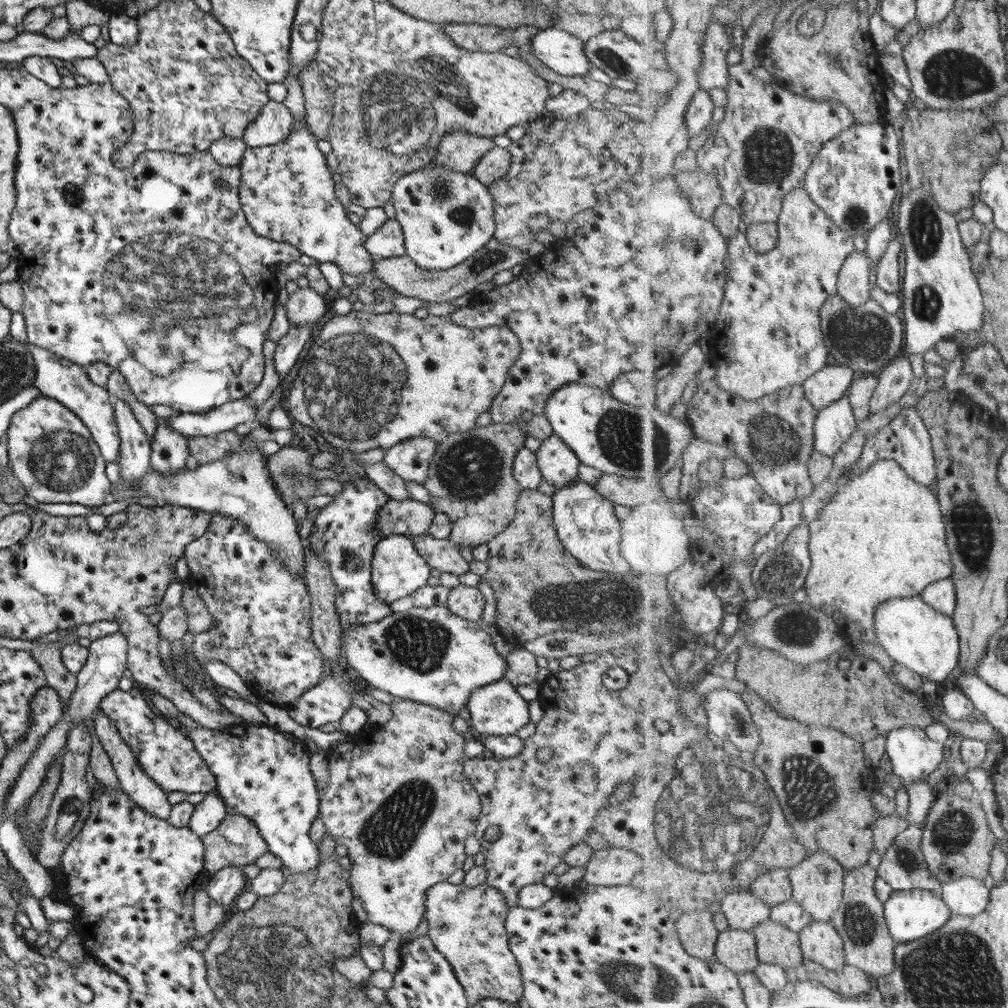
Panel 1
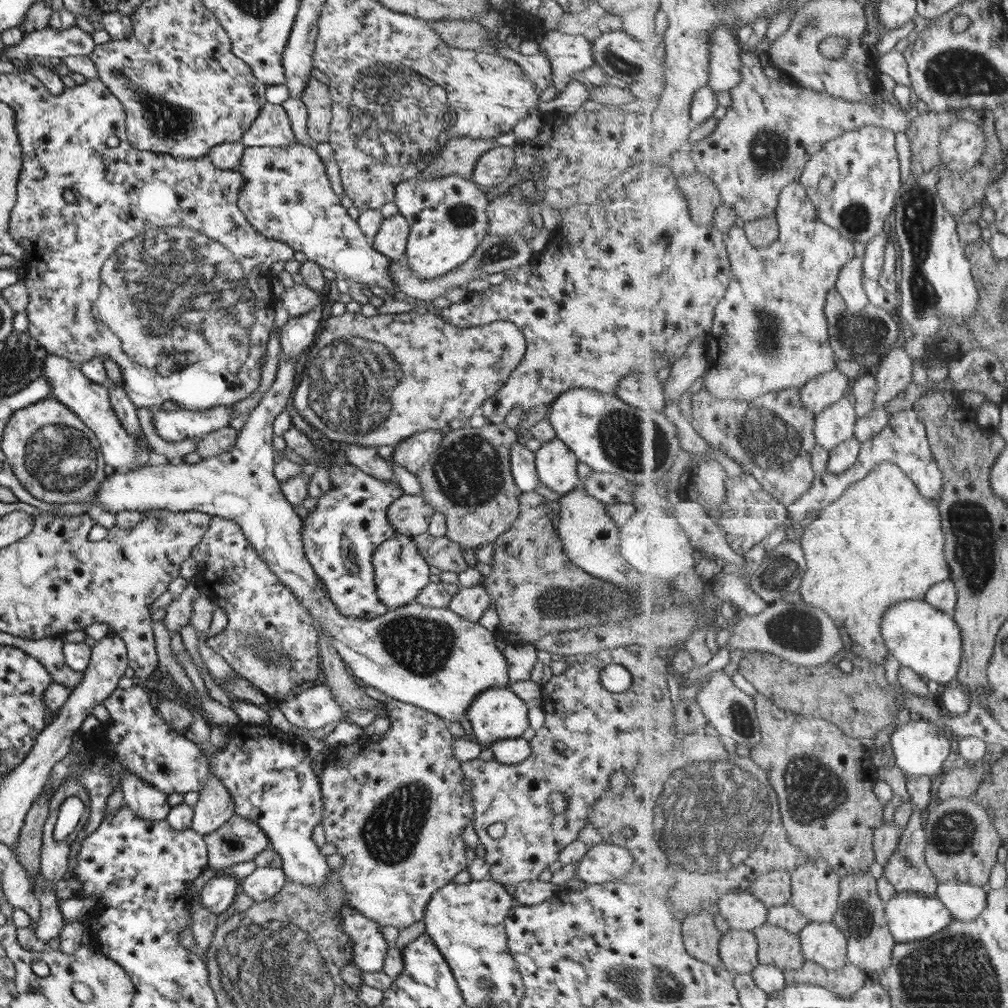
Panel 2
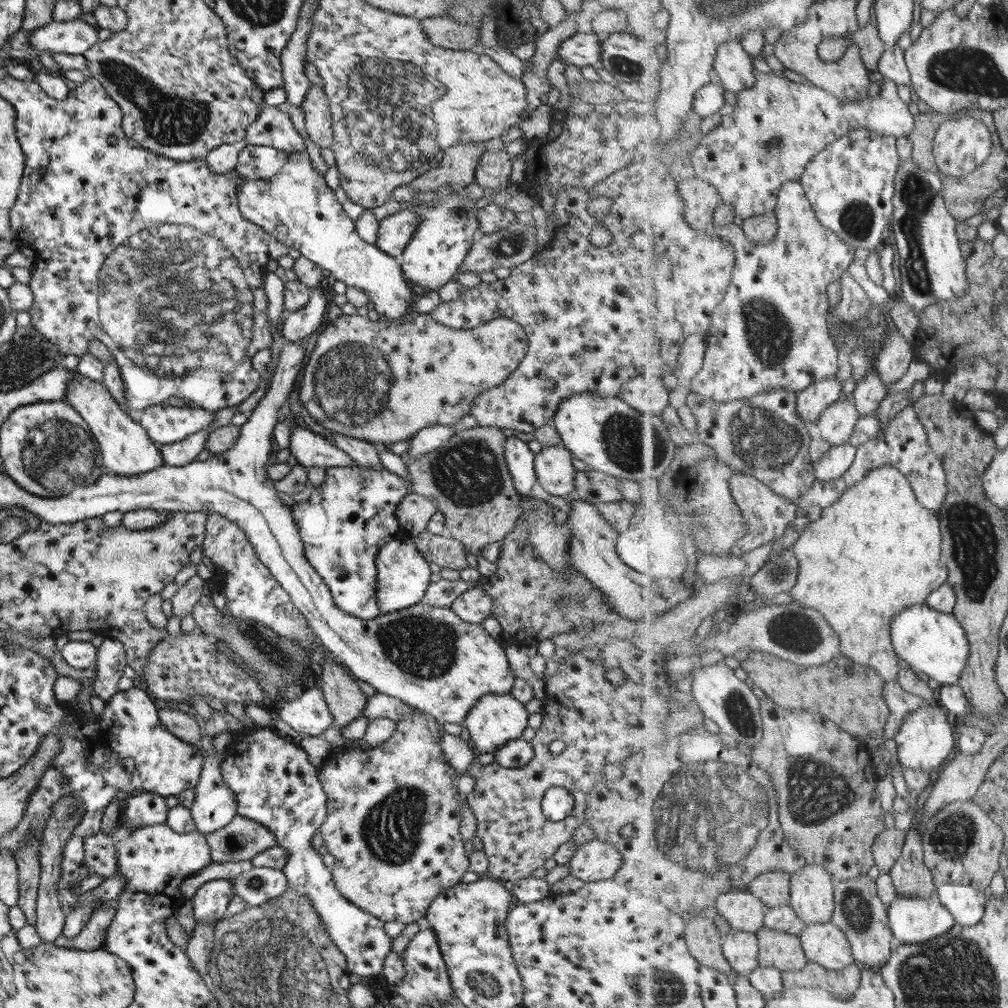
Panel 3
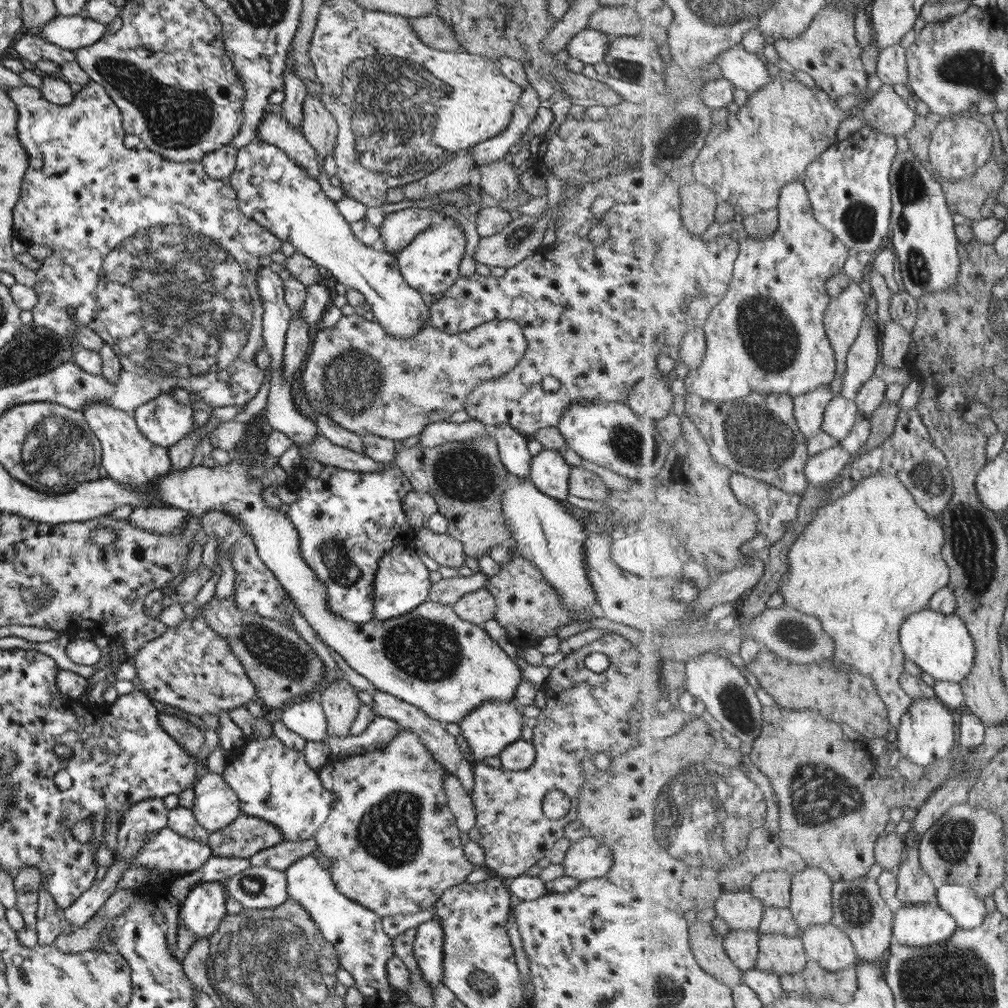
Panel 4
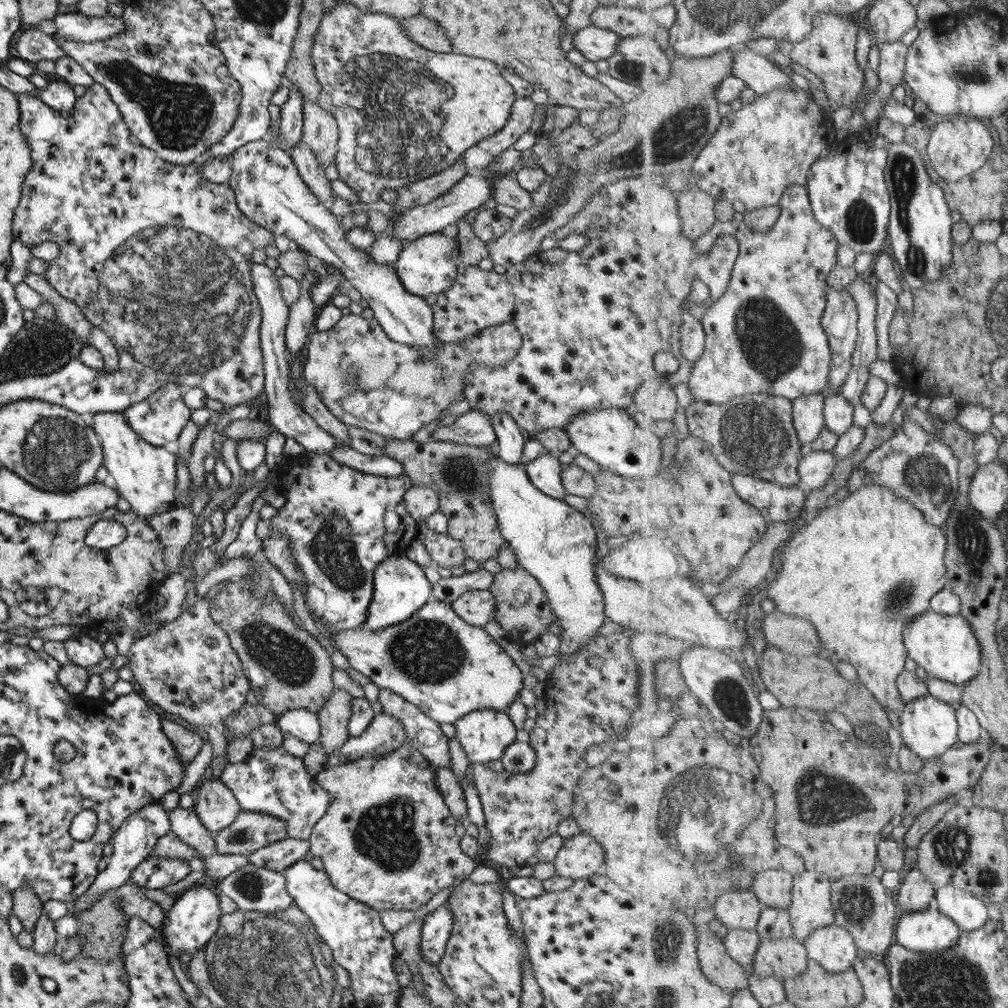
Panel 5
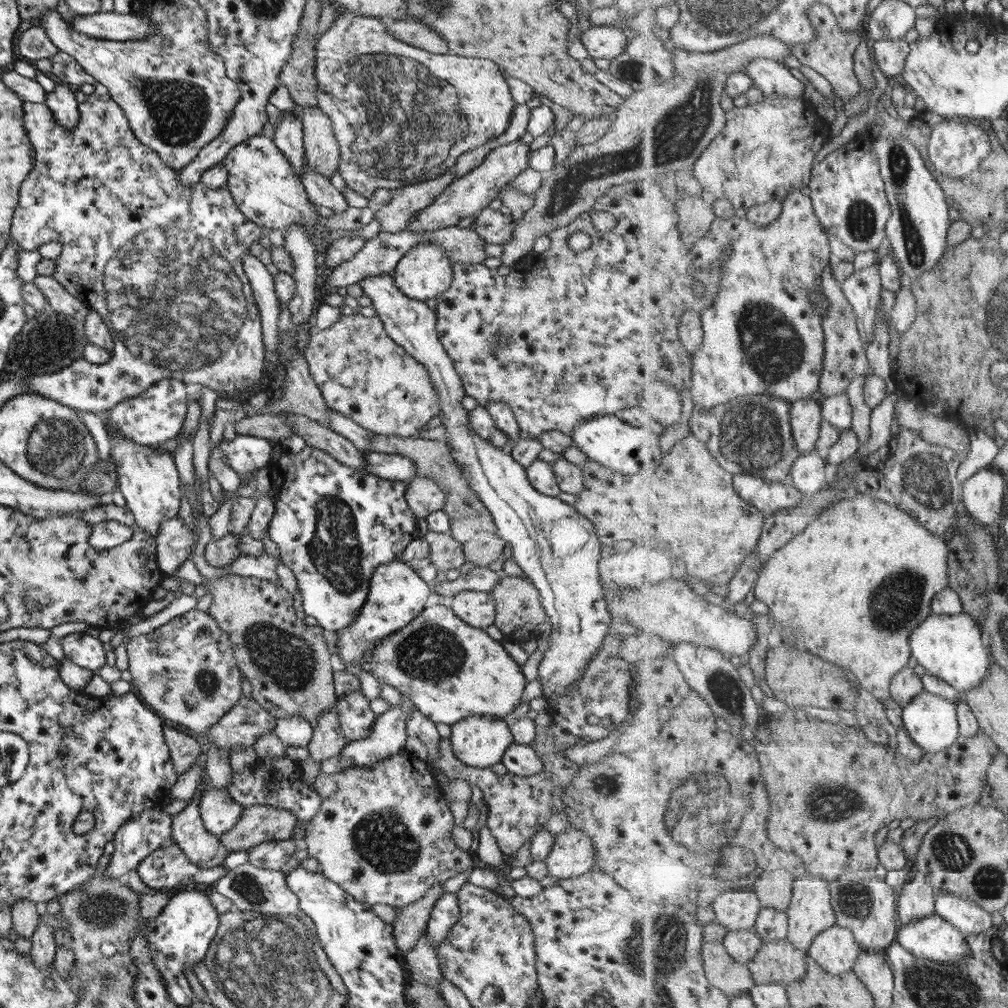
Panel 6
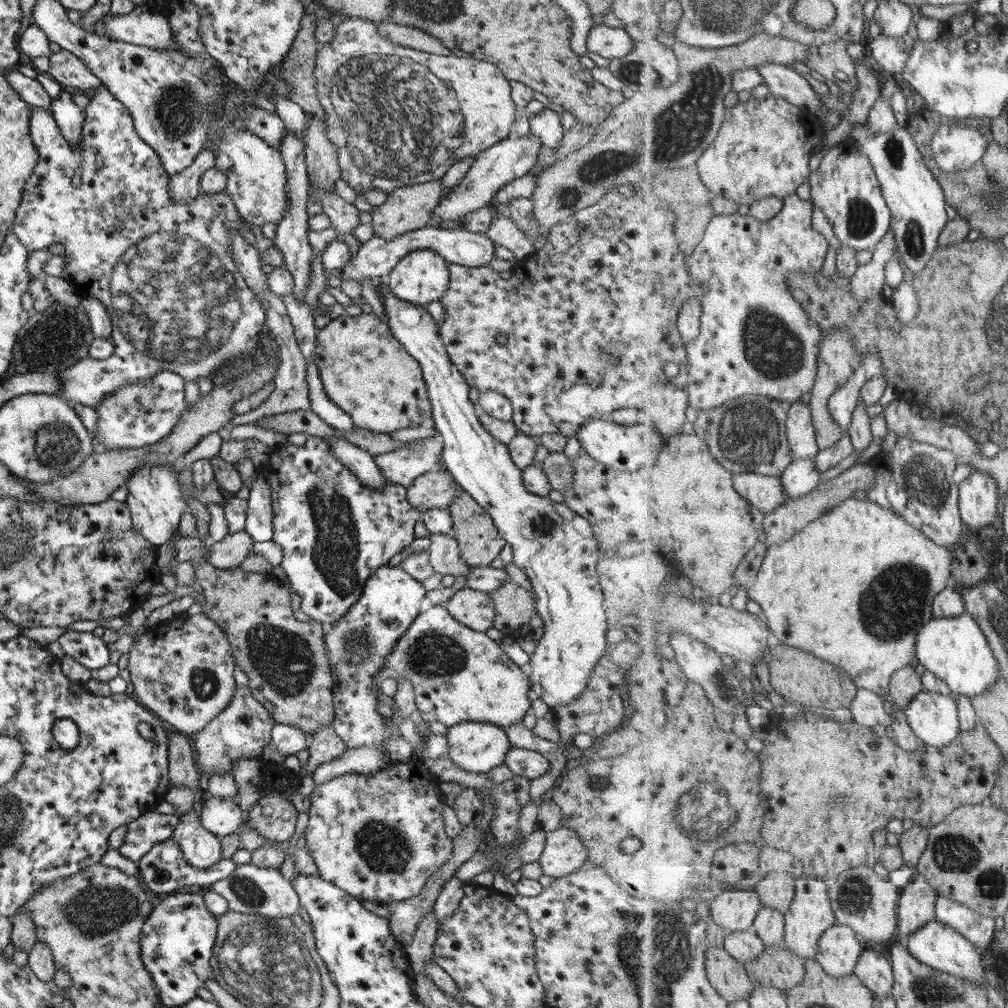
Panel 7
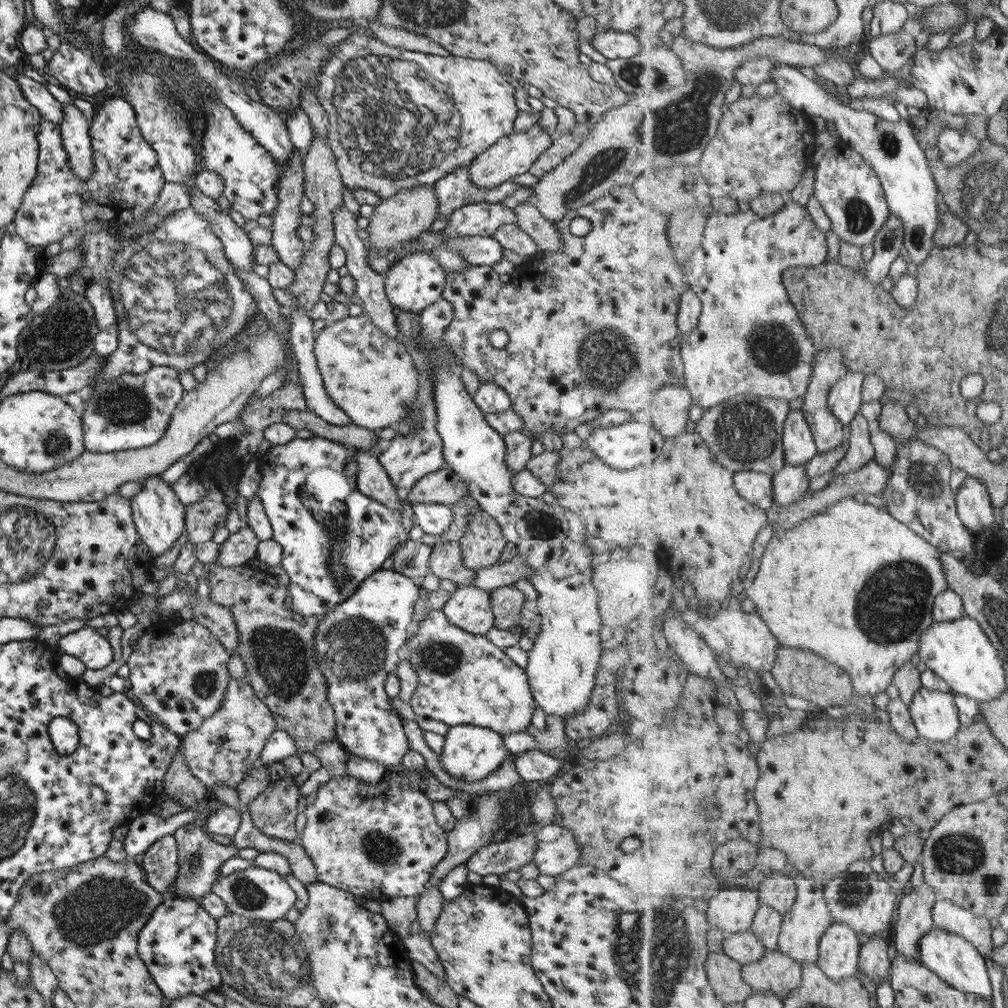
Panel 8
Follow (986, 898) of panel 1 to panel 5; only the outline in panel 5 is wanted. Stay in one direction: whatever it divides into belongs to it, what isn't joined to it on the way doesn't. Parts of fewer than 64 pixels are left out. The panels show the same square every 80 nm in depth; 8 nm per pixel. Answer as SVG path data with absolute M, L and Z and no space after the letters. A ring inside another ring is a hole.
M955 885L936 889L936 907L952 918L962 931L974 931L987 924L989 914L985 902Z

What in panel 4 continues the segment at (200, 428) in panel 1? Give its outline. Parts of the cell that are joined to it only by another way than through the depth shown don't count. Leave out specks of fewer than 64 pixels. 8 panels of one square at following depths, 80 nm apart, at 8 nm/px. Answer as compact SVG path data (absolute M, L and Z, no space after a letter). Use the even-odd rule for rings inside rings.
M169 391L135 408L129 415L148 442L160 447L175 444L194 426L192 410L177 403Z

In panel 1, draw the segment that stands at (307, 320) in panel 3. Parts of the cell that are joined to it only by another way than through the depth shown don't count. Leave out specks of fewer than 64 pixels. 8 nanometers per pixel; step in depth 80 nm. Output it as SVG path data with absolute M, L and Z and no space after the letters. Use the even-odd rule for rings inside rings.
M289 324L285 335L276 342L272 359L273 368L279 377L287 374L291 370L291 366L295 364L299 352L303 350L303 345L310 340L312 325L314 324L294 328L292 324Z

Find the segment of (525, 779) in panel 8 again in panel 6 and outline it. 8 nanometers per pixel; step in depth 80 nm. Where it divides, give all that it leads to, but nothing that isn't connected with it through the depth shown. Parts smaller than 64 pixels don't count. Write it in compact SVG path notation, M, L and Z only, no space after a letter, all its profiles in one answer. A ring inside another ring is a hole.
M515 743L505 750L500 764L505 772L524 777L537 774L542 767L541 760L530 746Z

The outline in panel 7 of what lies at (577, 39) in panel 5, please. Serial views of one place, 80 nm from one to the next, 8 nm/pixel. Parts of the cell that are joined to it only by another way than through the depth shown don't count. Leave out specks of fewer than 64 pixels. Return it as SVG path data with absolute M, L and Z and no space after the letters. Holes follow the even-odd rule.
M597 25L591 27L586 34L586 50L609 60L621 58L631 52L634 40L621 27Z

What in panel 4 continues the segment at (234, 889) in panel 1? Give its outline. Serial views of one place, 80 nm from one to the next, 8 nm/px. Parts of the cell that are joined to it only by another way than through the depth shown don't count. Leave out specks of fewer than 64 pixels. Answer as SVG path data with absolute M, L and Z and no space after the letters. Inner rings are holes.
M223 882L200 883L179 903L178 923L189 928L195 939L209 938L226 914L224 891Z

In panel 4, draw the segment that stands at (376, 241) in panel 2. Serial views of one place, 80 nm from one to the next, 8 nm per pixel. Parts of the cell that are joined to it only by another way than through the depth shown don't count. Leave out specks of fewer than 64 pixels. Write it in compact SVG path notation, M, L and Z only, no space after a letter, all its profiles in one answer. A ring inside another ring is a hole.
M403 208L403 210L386 214L378 228L384 250L395 255L407 246L415 235L432 225L441 216L443 214L437 214L433 208Z

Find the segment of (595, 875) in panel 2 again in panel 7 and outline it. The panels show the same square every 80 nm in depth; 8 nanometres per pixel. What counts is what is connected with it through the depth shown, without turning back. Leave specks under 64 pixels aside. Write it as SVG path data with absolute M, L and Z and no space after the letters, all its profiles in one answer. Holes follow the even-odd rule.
M558 826L546 832L544 847L537 862L543 875L559 878L587 865L587 858L587 849L579 835L573 829Z

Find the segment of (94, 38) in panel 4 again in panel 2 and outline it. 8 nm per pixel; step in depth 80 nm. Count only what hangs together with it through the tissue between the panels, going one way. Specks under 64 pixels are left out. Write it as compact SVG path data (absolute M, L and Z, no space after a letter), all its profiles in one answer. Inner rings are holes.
M74 24L63 30L53 30L47 26L38 31L23 33L17 44L4 48L4 54L8 60L25 59L26 56L65 58L87 55L93 49L91 35Z

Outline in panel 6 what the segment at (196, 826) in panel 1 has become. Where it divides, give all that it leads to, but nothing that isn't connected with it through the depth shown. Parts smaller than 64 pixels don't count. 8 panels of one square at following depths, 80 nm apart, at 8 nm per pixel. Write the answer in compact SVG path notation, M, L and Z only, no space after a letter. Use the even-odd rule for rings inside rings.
M210 786L202 792L197 807L205 830L216 836L231 828L243 809L225 789Z

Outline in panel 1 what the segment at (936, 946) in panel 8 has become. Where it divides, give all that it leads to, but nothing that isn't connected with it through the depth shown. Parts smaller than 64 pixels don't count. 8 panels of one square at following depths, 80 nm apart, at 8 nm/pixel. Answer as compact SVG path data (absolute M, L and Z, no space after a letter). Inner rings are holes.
M913 889L894 890L892 893L885 906L885 915L890 933L897 944L919 940L933 934L936 930L942 929L953 916L953 911L942 900L939 891Z

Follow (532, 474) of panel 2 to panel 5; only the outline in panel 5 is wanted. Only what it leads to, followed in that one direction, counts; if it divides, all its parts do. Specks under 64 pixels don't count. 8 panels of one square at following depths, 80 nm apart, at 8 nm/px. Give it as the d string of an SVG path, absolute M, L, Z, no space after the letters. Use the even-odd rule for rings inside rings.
M495 413L490 422L496 440L496 456L507 464L521 464L524 442L520 428L505 413Z

